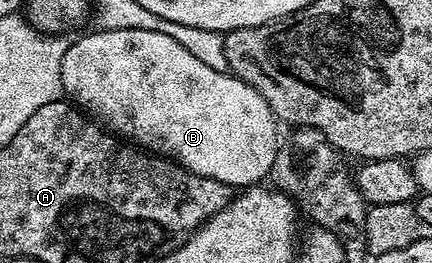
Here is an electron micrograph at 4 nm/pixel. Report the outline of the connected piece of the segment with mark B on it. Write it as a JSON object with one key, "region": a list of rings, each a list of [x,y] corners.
{"region":[[[104,29],[96,32],[89,34],[88,37],[81,38],[80,41],[72,40],[61,62],[63,92],[80,110],[86,111],[96,122],[106,126],[112,134],[118,135],[123,139],[130,139],[136,146],[142,147],[152,154],[162,155],[164,158],[182,165],[190,173],[196,173],[209,179],[217,179],[221,183],[232,187],[258,186],[262,182],[259,180],[262,177],[264,180],[270,174],[273,167],[273,159],[279,150],[281,133],[275,130],[277,118],[272,113],[269,103],[253,86],[245,84],[241,78],[232,75],[230,72],[213,71],[212,68],[201,63],[201,60],[197,59],[196,56],[185,51],[185,48],[181,47],[176,39],[159,34],[157,31]]]}

